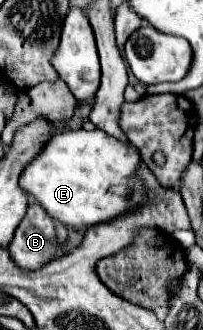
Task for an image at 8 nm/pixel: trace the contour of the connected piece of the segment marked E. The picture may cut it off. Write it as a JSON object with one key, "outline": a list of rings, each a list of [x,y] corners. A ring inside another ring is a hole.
{"outline":[[[63,130],[49,138],[41,152],[25,166],[19,186],[35,196],[53,220],[65,226],[93,226],[145,202],[145,192],[135,176],[139,154],[103,130]]]}

